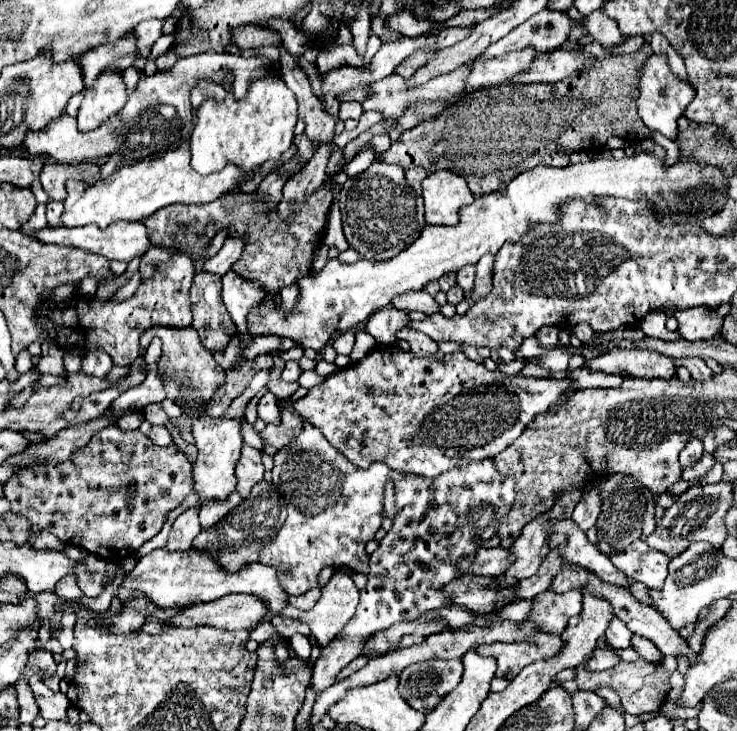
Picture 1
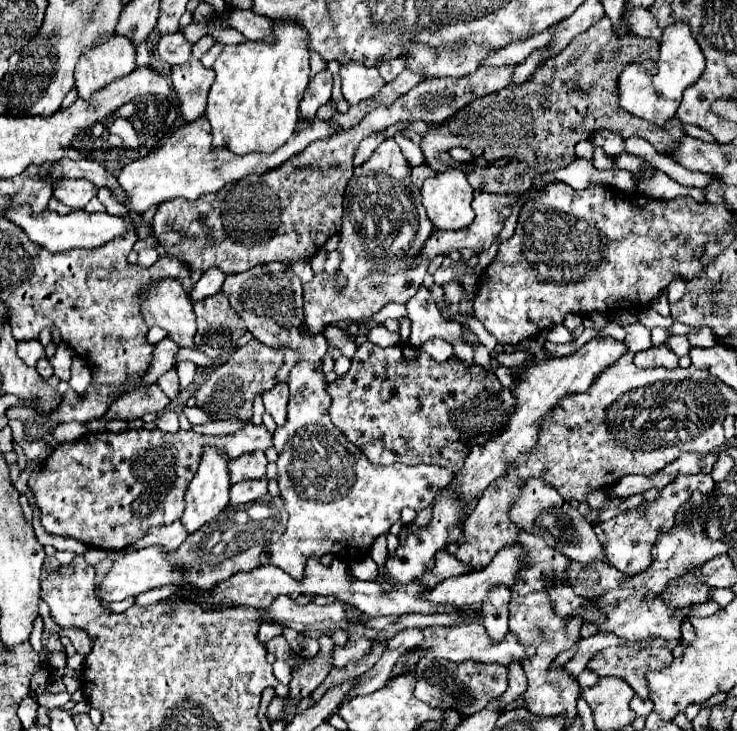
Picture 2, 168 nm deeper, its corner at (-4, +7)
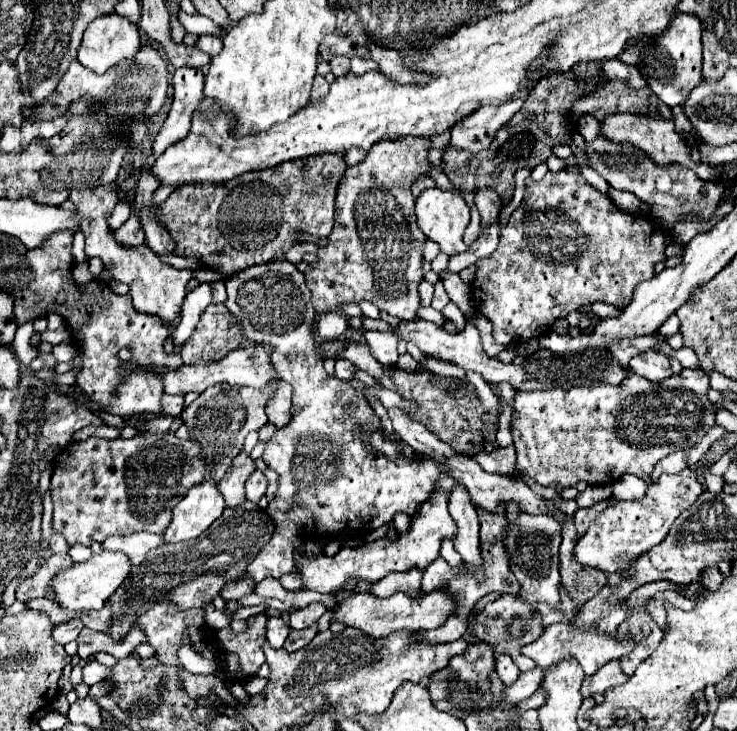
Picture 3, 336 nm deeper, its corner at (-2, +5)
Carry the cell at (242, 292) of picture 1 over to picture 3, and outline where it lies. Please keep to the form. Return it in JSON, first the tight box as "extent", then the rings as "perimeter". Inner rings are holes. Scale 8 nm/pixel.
{"extent":[221,259,439,599],"perimeter":[[[277,259],[263,265],[253,265],[245,271],[237,271],[237,275],[231,275],[225,279],[227,285],[227,301],[225,307],[239,319],[239,323],[245,329],[245,337],[253,343],[269,343],[273,347],[273,363],[277,363],[277,371],[283,381],[287,381],[293,387],[293,411],[289,425],[281,427],[277,435],[273,437],[273,443],[267,443],[263,451],[263,461],[279,473],[279,489],[277,497],[267,505],[267,513],[273,517],[277,531],[271,535],[269,543],[261,547],[261,551],[255,555],[255,559],[247,565],[245,577],[237,581],[225,583],[221,589],[223,599],[241,599],[253,587],[267,579],[275,577],[279,579],[285,573],[293,573],[293,547],[295,547],[295,533],[303,531],[307,539],[325,539],[325,537],[339,537],[339,535],[355,535],[359,529],[359,517],[365,521],[365,529],[377,529],[387,523],[391,523],[395,513],[407,513],[413,515],[419,503],[429,499],[433,493],[433,483],[437,481],[439,469],[433,461],[413,461],[405,455],[399,455],[397,459],[387,459],[383,453],[375,451],[363,435],[369,435],[373,431],[381,431],[381,419],[375,415],[375,411],[369,407],[367,399],[357,393],[349,383],[333,379],[325,373],[321,359],[313,359],[313,321],[315,311],[311,307],[311,293],[305,285],[305,275],[289,261]]]}

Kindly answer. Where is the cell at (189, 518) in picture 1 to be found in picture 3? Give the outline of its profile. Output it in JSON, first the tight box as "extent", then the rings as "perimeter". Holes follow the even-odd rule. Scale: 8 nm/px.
{"extent":[119,533,163,565],"perimeter":[[[133,533],[133,535],[119,535],[119,551],[123,551],[129,557],[131,565],[141,563],[145,559],[145,553],[153,547],[159,547],[163,543],[161,535],[149,535],[149,533]]]}

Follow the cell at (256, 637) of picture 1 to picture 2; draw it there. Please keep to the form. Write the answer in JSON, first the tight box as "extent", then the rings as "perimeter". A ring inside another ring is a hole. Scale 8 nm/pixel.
{"extent":[258,623,283,645],"perimeter":[[[263,623],[258,630],[258,640],[265,645],[272,638],[283,633],[283,625],[279,623]]]}

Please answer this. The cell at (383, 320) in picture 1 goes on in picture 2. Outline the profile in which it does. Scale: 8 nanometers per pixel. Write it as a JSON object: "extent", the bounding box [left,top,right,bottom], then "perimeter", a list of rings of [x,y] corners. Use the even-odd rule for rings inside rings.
{"extent":[405,287,473,365],"perimeter":[[[421,287],[417,295],[405,303],[405,307],[407,317],[411,319],[411,345],[421,347],[427,339],[439,337],[451,343],[455,355],[461,361],[473,365],[473,349],[461,337],[461,323],[445,321],[425,287]]]}

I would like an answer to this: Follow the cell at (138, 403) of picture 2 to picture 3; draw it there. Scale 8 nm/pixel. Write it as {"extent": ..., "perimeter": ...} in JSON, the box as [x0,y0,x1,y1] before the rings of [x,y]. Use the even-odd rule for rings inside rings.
{"extent":[161,395,185,417],"perimeter":[[[163,395],[161,405],[163,405],[165,415],[179,417],[179,415],[181,415],[181,411],[183,411],[183,407],[185,407],[185,399],[183,399],[181,395]]]}

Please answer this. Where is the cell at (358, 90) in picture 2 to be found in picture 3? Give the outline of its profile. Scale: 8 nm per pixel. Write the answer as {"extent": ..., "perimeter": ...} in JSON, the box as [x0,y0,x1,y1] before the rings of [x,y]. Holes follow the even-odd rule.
{"extent":[331,57,349,77],"perimeter":[[[333,57],[333,59],[331,59],[331,73],[333,73],[335,77],[347,75],[347,73],[349,73],[349,59],[347,59],[347,57]]]}

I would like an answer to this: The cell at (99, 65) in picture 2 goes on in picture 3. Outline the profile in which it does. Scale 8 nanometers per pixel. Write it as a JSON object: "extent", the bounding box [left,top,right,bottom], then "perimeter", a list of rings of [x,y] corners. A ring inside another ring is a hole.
{"extent":[79,13,141,73],"perimeter":[[[109,13],[109,15],[101,15],[97,21],[93,21],[83,35],[81,47],[79,47],[79,61],[95,71],[95,73],[105,73],[107,69],[111,69],[113,65],[117,65],[123,59],[133,59],[133,55],[139,51],[141,47],[141,33],[139,27],[135,23],[131,23],[127,17],[121,17],[117,13]]]}

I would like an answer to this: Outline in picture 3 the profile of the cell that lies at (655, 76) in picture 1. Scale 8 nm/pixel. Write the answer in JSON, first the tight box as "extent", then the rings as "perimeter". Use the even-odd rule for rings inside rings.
{"extent":[637,13,703,107],"perimeter":[[[677,13],[671,19],[669,31],[649,41],[641,51],[637,67],[643,79],[647,79],[647,85],[651,87],[651,91],[669,107],[681,105],[687,99],[689,91],[701,83],[701,63],[703,63],[701,35],[703,35],[703,27],[697,15]]]}

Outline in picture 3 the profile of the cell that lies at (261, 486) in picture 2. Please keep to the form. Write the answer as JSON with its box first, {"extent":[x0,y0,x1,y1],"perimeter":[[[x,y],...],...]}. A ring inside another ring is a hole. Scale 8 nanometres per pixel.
{"extent":[245,469,267,503],"perimeter":[[[255,469],[253,475],[249,475],[249,479],[245,483],[247,501],[259,503],[259,499],[265,495],[265,491],[267,491],[267,479],[265,479],[265,475],[259,469]]]}

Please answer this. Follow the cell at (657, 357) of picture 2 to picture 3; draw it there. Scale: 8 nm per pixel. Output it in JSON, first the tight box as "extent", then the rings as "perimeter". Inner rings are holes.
{"extent":[629,351,673,383],"perimeter":[[[657,351],[639,353],[629,361],[629,365],[633,367],[633,371],[637,375],[645,377],[651,383],[661,383],[661,381],[665,381],[667,377],[673,375],[669,359],[663,353],[657,353]]]}

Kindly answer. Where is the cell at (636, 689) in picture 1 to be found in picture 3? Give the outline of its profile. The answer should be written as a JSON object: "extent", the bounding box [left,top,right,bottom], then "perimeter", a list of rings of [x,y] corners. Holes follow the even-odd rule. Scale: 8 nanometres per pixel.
{"extent":[619,581,679,675],"perimeter":[[[657,581],[657,583],[647,583],[641,585],[637,591],[633,591],[625,603],[629,607],[629,617],[619,625],[619,639],[637,639],[635,649],[627,656],[621,657],[621,665],[623,671],[627,675],[633,675],[633,671],[637,669],[637,665],[647,659],[651,655],[653,649],[657,649],[657,643],[661,643],[662,629],[655,625],[655,621],[651,619],[651,615],[645,611],[645,603],[659,591],[677,591],[679,585],[677,583],[665,583],[665,581]]]}

